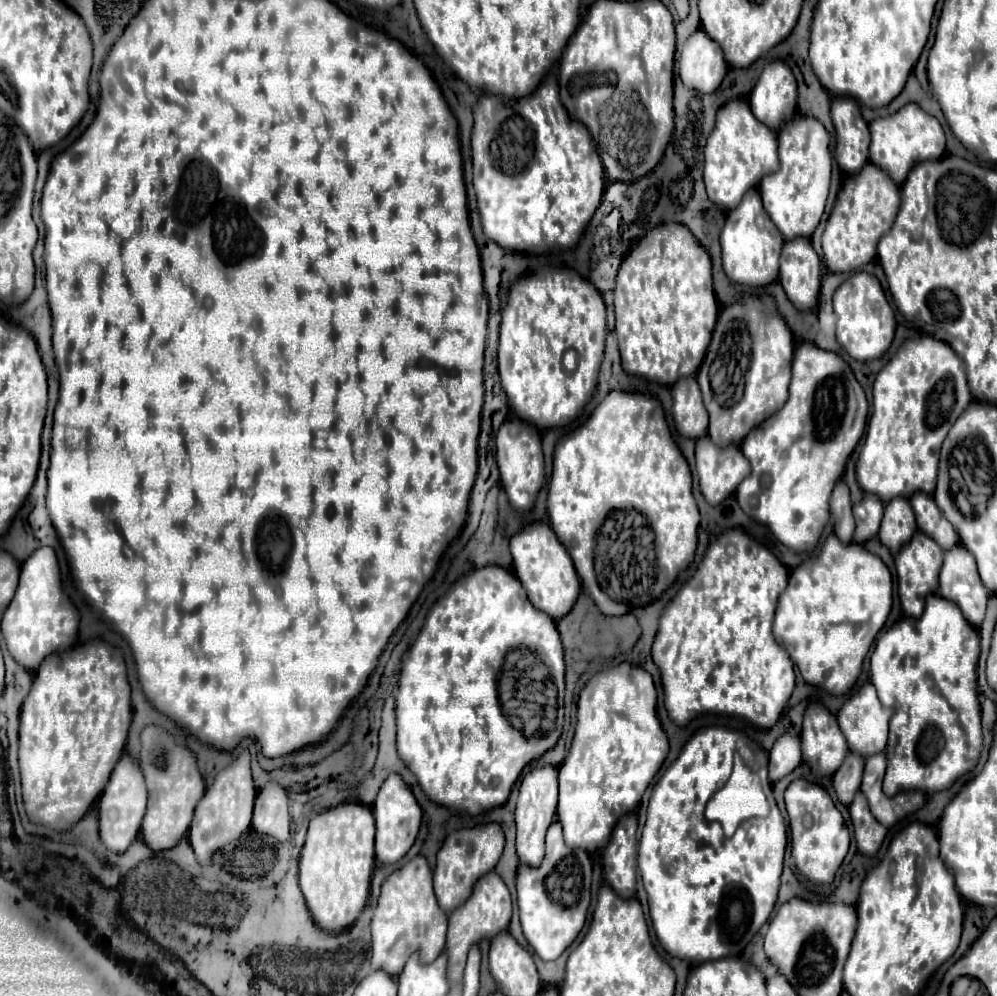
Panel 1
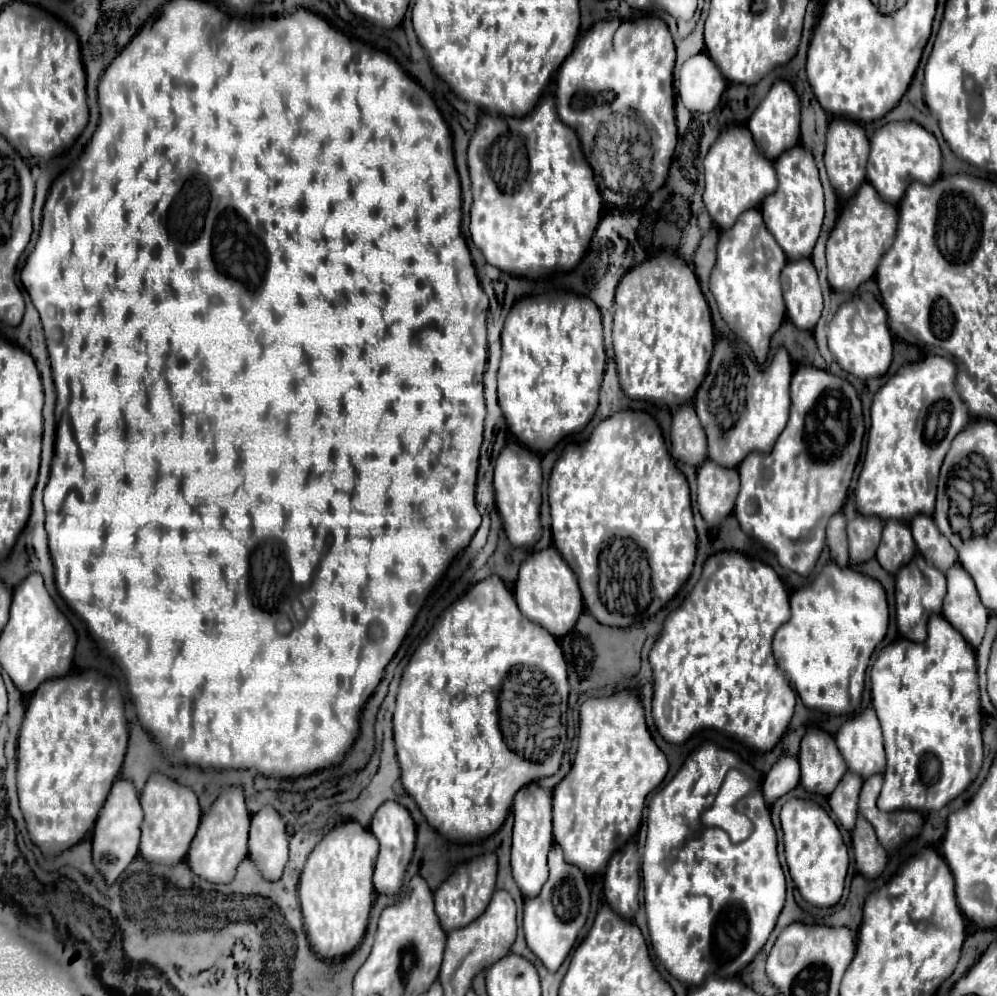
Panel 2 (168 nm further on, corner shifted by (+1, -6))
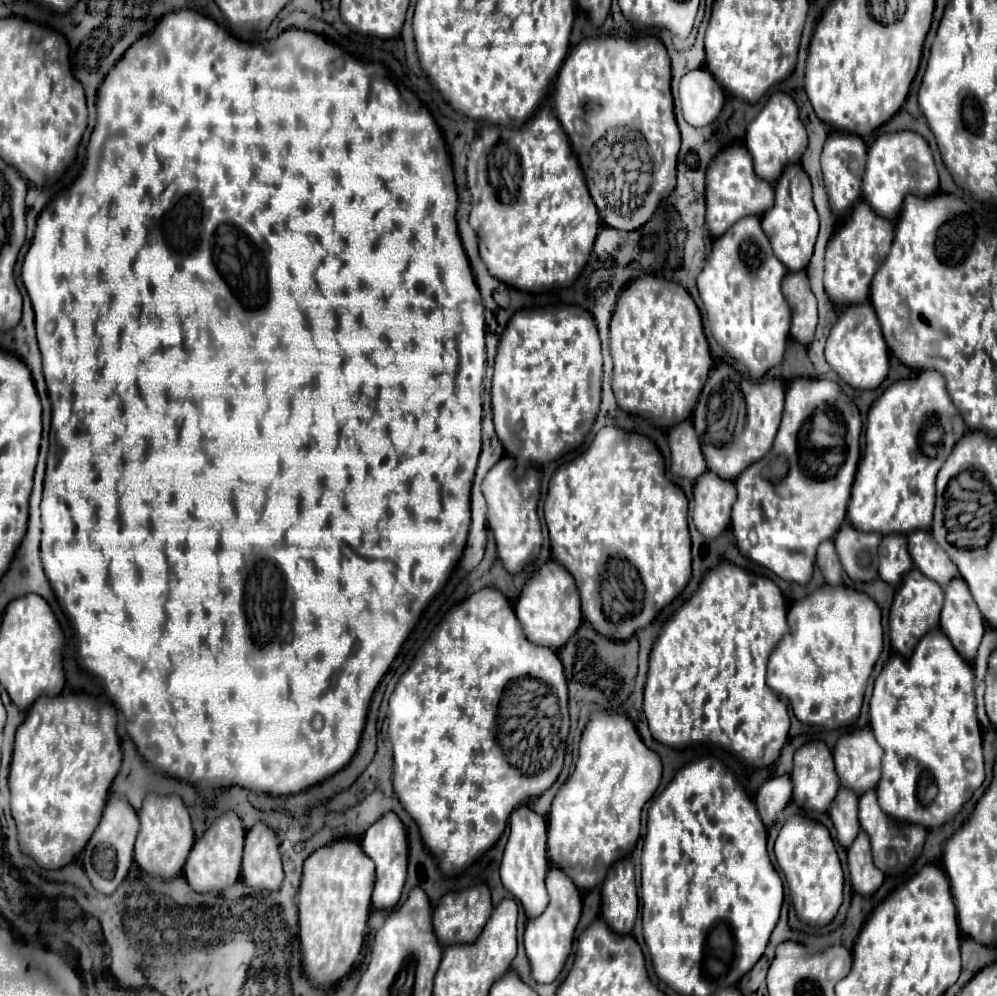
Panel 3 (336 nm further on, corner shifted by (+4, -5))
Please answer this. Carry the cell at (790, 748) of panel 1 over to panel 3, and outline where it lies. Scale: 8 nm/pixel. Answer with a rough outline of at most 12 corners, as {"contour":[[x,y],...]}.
{"contour":[[771,778],[755,806],[767,828],[791,800],[791,778]]}

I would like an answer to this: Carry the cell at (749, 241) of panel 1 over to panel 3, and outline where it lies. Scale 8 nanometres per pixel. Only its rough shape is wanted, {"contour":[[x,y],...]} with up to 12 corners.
{"contour":[[743,218],[697,276],[713,338],[753,380],[783,362],[787,268]]}

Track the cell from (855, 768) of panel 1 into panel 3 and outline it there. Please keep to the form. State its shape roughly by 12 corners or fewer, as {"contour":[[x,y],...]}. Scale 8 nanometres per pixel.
{"contour":[[841,788],[829,808],[837,840],[849,848],[861,830],[855,792]]}

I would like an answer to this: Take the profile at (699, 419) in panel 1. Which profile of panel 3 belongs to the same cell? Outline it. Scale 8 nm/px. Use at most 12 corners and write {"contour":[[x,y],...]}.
{"contour":[[691,420],[669,430],[671,472],[697,480],[705,470]]}

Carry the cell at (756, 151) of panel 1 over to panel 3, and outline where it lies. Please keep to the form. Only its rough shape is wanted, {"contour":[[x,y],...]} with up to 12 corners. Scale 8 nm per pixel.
{"contour":[[743,146],[707,168],[707,228],[723,236],[739,218],[763,216],[773,186]]}

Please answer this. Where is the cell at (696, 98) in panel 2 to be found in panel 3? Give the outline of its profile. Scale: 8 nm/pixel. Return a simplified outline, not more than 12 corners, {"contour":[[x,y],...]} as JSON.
{"contour":[[703,68],[681,78],[683,118],[695,128],[715,122],[723,88]]}

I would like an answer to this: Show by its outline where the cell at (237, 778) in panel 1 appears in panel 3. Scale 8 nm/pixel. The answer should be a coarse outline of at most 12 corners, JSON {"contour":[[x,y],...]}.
{"contour":[[225,812],[195,842],[183,874],[199,894],[233,886],[245,830]]}

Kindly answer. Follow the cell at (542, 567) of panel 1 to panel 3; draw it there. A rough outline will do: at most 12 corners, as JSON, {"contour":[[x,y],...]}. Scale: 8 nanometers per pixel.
{"contour":[[549,560],[523,586],[515,614],[551,650],[583,620],[575,580]]}

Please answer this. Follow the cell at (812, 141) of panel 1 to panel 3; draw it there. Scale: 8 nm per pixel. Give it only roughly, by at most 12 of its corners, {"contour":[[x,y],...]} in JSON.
{"contour":[[799,164],[777,180],[761,224],[789,272],[809,264],[819,232]]}

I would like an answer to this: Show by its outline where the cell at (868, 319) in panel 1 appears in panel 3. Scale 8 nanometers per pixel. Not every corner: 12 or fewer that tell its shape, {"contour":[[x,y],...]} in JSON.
{"contour":[[869,304],[849,306],[825,358],[857,390],[879,388],[889,352]]}

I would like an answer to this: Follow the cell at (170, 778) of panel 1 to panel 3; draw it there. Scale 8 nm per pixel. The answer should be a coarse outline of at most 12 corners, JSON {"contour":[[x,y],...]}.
{"contour":[[147,794],[137,866],[175,878],[195,834],[183,800]]}

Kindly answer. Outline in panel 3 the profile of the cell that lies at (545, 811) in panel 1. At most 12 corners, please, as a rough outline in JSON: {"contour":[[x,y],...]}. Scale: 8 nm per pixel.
{"contour":[[527,804],[509,820],[501,882],[527,918],[549,902],[547,824]]}

